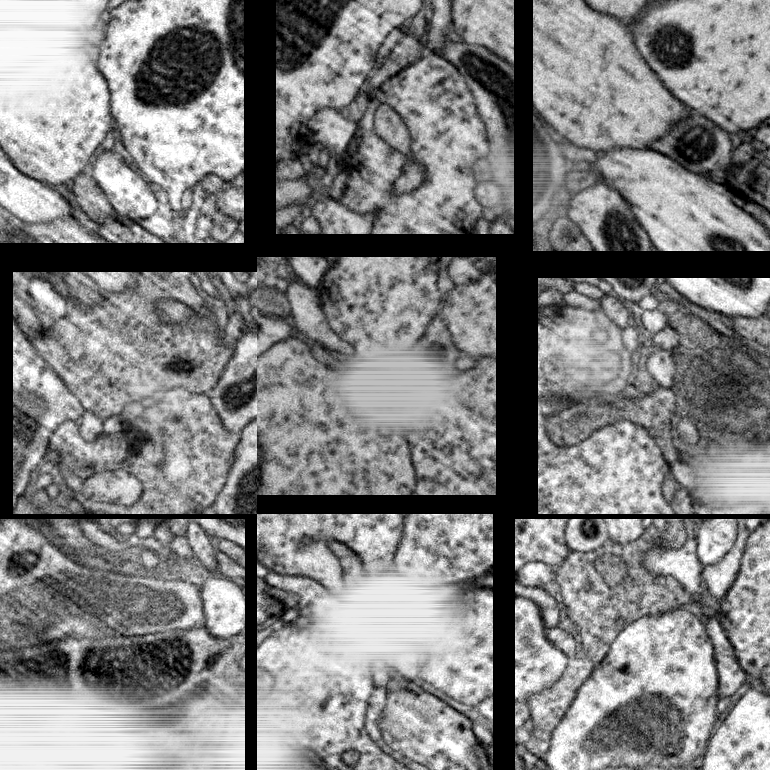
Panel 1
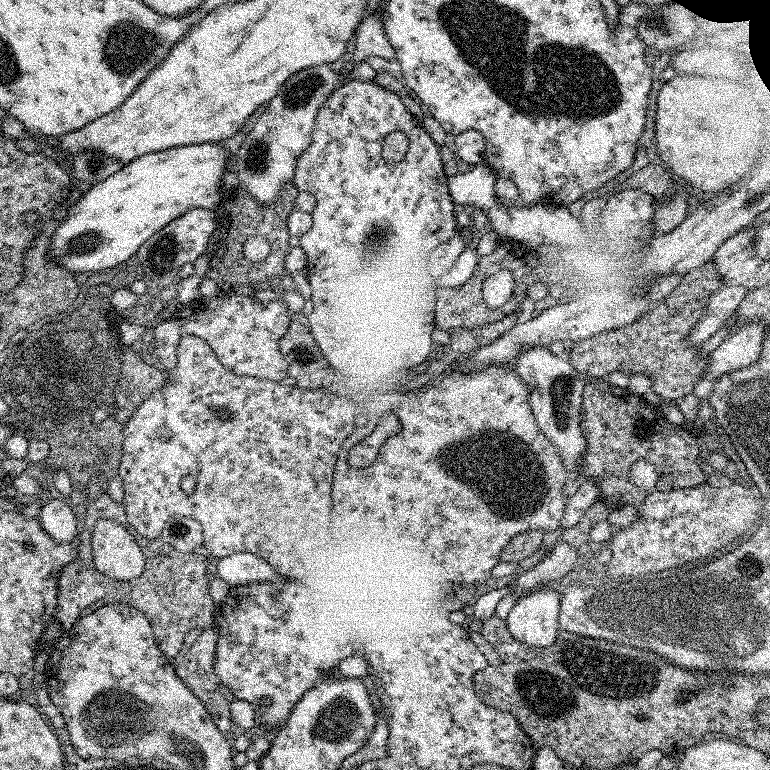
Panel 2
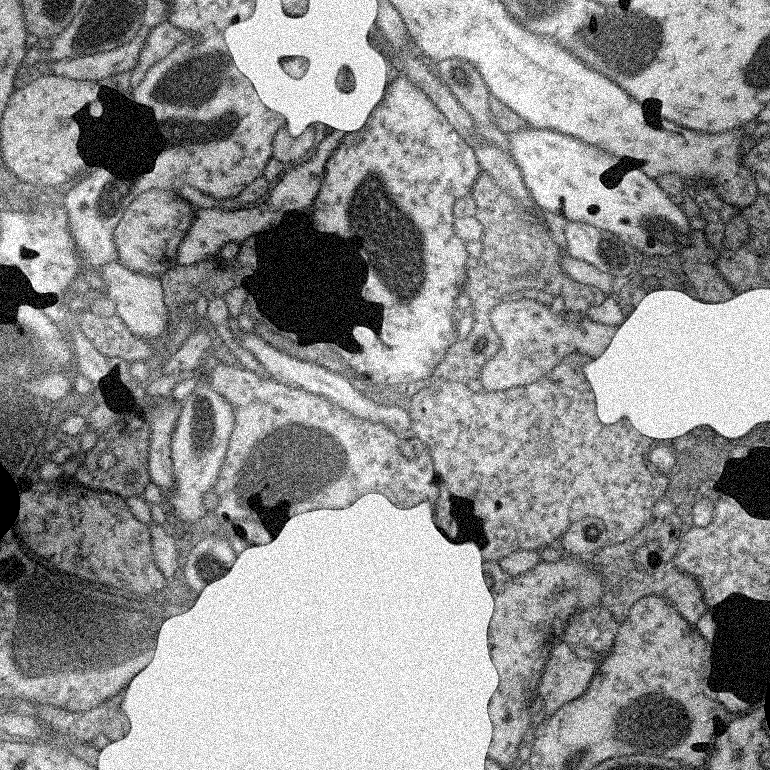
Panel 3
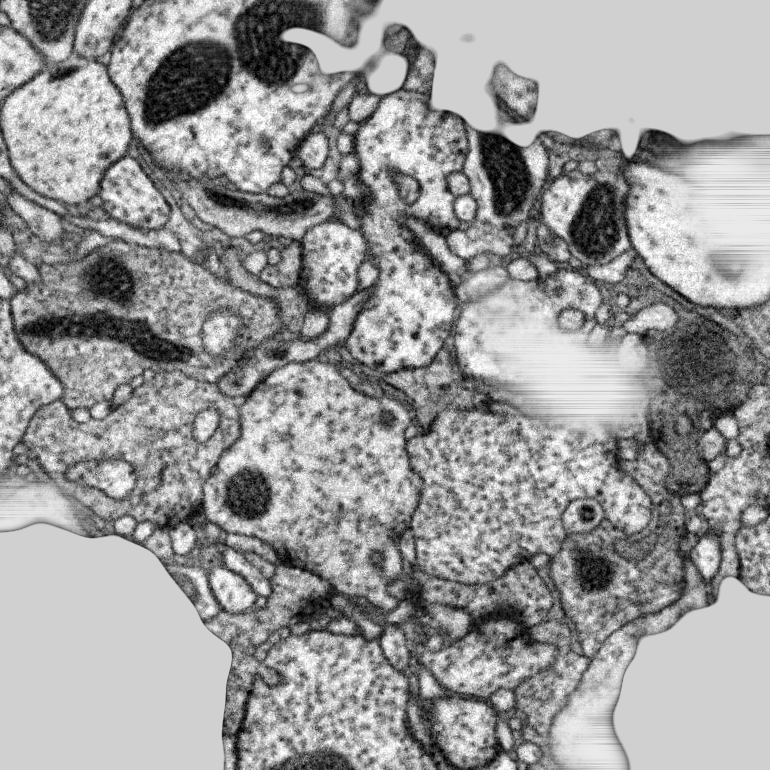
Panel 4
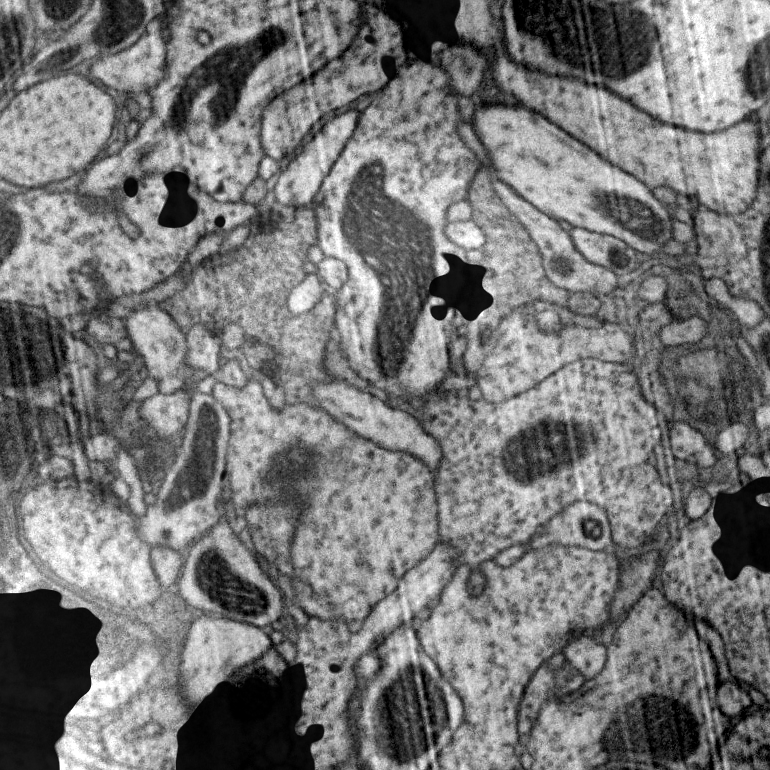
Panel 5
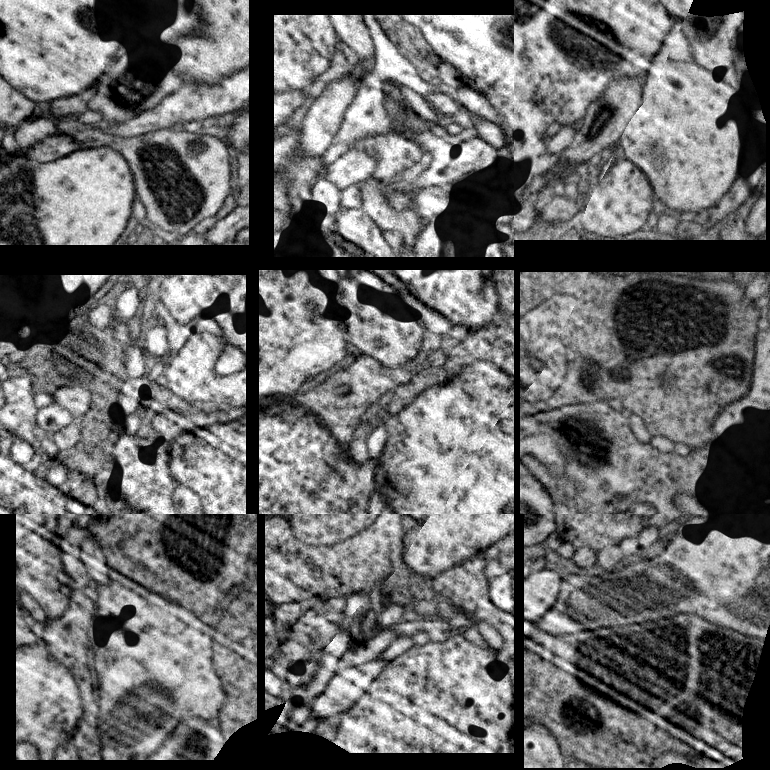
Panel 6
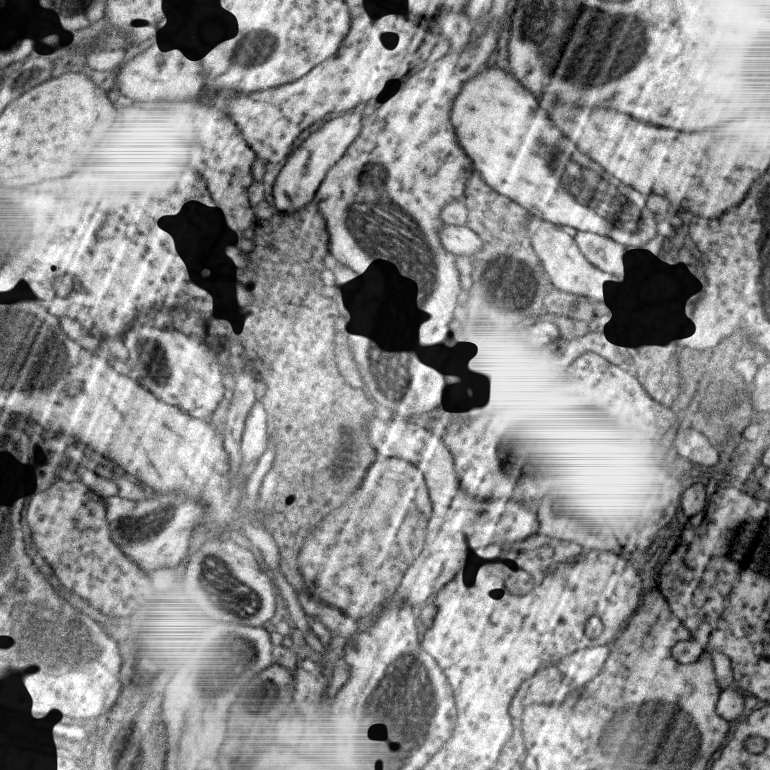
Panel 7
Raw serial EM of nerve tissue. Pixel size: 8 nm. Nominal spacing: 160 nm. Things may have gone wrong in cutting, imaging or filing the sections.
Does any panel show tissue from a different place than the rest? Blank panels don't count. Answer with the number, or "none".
none

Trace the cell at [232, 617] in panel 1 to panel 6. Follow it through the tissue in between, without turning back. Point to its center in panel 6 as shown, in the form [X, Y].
[531, 596]

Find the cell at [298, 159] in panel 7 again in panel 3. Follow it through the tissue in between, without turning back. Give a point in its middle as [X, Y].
[298, 191]

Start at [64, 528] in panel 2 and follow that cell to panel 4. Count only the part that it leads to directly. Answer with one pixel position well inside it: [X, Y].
[705, 557]

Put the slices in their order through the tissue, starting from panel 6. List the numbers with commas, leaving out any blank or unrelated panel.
6, 4, 1, 2, 3, 5, 7

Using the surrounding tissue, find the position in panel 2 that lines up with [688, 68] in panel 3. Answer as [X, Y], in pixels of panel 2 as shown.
[81, 68]

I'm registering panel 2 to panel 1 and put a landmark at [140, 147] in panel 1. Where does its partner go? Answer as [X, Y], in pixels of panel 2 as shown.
[615, 161]

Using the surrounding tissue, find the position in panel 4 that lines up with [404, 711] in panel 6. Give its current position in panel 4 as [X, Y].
[362, 710]

